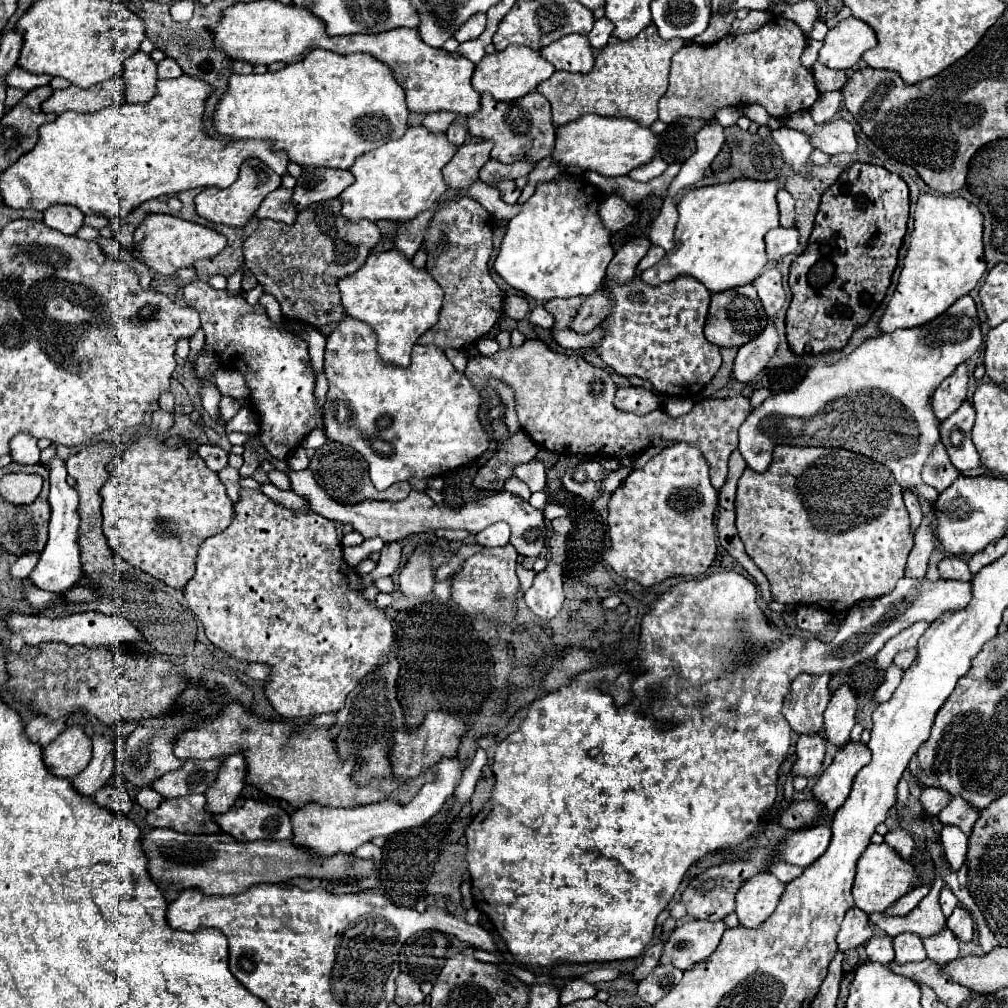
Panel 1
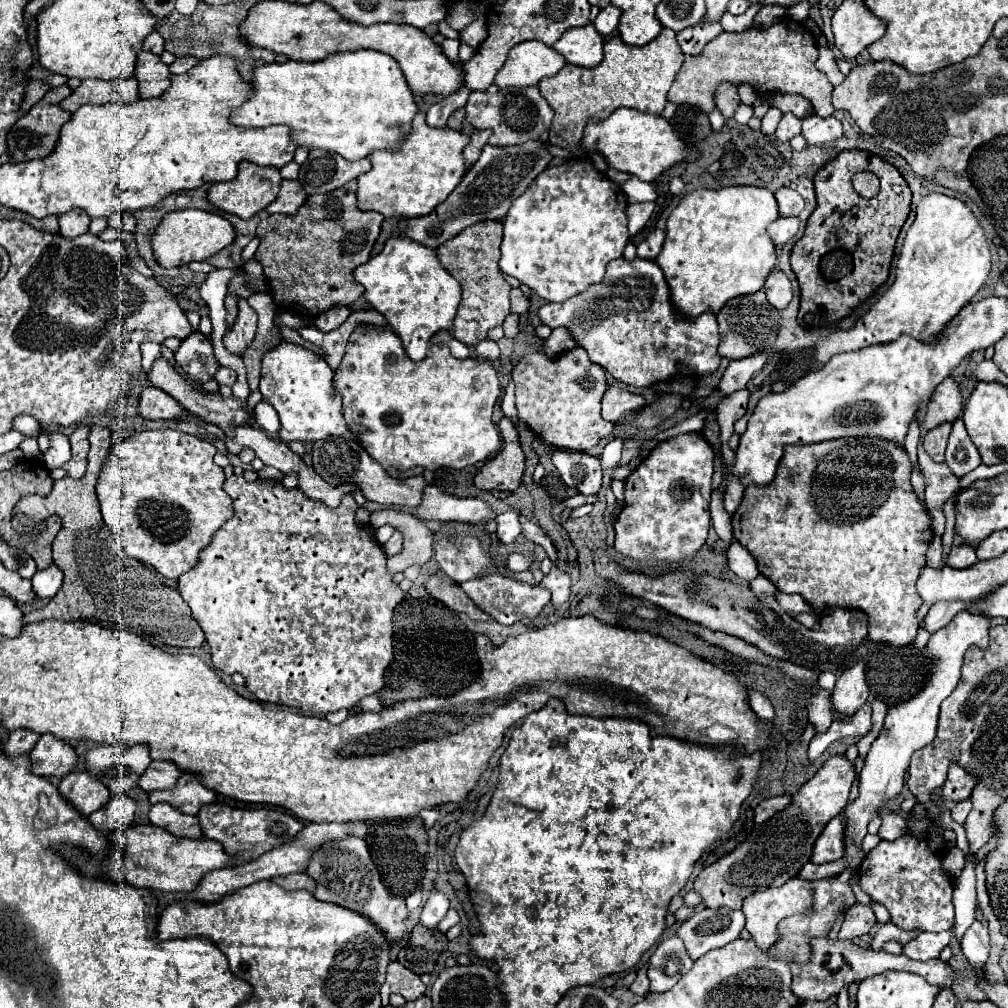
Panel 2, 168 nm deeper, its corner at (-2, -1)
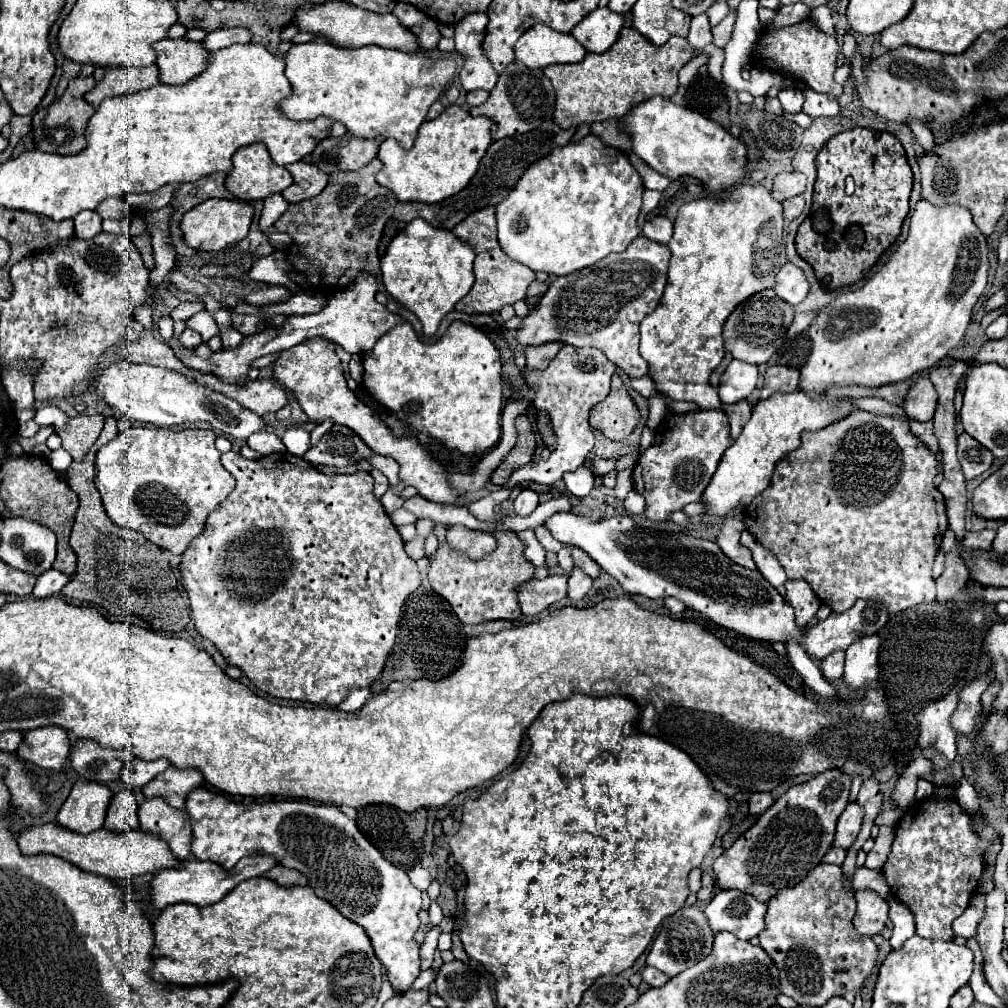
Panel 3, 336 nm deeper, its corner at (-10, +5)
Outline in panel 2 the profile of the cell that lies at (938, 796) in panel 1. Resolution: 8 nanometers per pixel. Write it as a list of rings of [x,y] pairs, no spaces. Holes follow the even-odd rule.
[[[952,764],[952,768],[948,770],[946,782],[940,786],[940,800],[954,802],[954,804],[962,802],[970,796],[974,786],[976,786],[976,780],[972,780],[972,776],[968,776],[962,768],[956,768],[956,764]]]

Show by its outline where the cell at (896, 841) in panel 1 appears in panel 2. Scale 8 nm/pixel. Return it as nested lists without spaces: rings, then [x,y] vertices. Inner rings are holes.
[[[884,814],[878,836],[882,840],[896,840],[896,838],[904,836],[906,830],[908,830],[908,826],[906,826],[904,818],[900,818],[898,814]]]

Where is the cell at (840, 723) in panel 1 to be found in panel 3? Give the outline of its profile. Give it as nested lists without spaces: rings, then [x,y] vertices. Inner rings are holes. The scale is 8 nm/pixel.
[[[862,636],[846,650],[846,664],[844,664],[844,680],[852,690],[858,690],[878,676],[878,648],[880,638]]]

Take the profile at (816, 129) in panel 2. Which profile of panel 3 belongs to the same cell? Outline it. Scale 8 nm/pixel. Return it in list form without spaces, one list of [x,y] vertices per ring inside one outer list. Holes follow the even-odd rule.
[[[804,88],[802,110],[812,118],[820,118],[820,116],[830,118],[830,116],[836,116],[840,112],[840,106],[832,94],[820,94],[820,92],[814,92],[812,88]]]

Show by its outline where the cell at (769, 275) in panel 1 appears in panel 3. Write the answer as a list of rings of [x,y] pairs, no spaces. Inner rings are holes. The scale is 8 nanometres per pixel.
[[[786,262],[780,268],[780,272],[776,276],[774,292],[782,300],[786,300],[788,304],[796,306],[796,304],[800,304],[806,298],[808,288],[810,288],[810,282],[808,282],[808,278],[804,276],[804,272],[798,266],[794,266],[792,262]]]

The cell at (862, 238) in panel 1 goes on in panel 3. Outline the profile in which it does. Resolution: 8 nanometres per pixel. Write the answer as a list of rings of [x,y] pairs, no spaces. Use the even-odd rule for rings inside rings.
[[[860,126],[840,132],[826,142],[816,156],[816,170],[814,208],[826,208],[830,212],[826,224],[832,228],[818,232],[812,218],[806,218],[796,234],[796,250],[808,264],[812,264],[822,284],[836,290],[862,280],[880,254],[898,238],[900,226],[908,214],[912,170],[896,136],[888,132],[878,134]],[[846,176],[852,176],[856,182],[856,192],[852,196],[844,192]]]

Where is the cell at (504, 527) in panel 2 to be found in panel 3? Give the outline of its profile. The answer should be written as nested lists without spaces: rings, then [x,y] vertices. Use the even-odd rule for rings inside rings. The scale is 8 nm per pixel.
[[[524,488],[514,500],[514,512],[520,516],[532,514],[536,506],[538,506],[538,492],[534,492],[530,488]]]

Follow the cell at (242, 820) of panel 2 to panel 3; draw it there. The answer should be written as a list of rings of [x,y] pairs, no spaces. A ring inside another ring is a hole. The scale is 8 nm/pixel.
[[[194,788],[186,796],[184,812],[192,822],[192,854],[198,860],[212,860],[224,870],[236,866],[236,862],[252,852],[270,854],[276,858],[278,864],[298,870],[308,876],[308,884],[316,890],[316,896],[330,902],[340,914],[348,920],[356,922],[368,934],[376,958],[386,968],[386,976],[394,990],[406,992],[410,990],[412,982],[420,974],[420,958],[418,958],[418,944],[414,940],[414,932],[420,926],[418,912],[422,906],[422,892],[413,886],[406,876],[404,868],[390,864],[358,830],[356,822],[344,816],[336,806],[328,804],[314,804],[304,800],[280,800],[280,802],[264,802],[248,810],[246,806],[238,806],[228,802],[226,796],[216,794],[206,788]]]

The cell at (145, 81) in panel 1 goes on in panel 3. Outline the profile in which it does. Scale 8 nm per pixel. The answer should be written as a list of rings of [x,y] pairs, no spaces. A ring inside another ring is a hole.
[[[164,38],[152,44],[152,48],[156,50],[156,66],[164,84],[190,82],[206,68],[208,58],[212,58],[212,52],[206,50],[202,42],[192,42],[188,38]]]

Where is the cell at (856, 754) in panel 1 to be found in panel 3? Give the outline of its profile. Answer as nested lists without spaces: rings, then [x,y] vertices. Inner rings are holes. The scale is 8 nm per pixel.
[[[830,770],[804,784],[790,786],[790,790],[780,796],[748,832],[714,860],[716,888],[744,890],[756,900],[766,902],[780,890],[802,882],[832,848],[836,820],[850,802],[850,784],[852,778],[848,778],[848,774]]]

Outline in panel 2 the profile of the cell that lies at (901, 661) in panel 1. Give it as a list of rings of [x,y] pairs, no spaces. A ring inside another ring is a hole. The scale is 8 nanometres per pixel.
[[[844,438],[844,440],[828,440],[820,444],[804,444],[804,446],[786,446],[784,456],[778,464],[776,476],[770,484],[766,486],[756,486],[750,484],[744,492],[744,498],[738,506],[738,510],[732,516],[732,526],[734,526],[734,538],[756,558],[760,574],[766,576],[780,592],[784,594],[800,594],[814,612],[818,614],[830,614],[840,610],[852,610],[860,608],[870,614],[872,622],[872,636],[870,640],[882,640],[888,642],[894,650],[900,650],[904,646],[910,646],[916,640],[918,632],[918,620],[916,620],[916,610],[920,608],[920,598],[916,596],[916,580],[920,570],[926,564],[926,550],[932,540],[932,530],[928,526],[928,512],[926,508],[918,502],[912,484],[910,484],[910,472],[912,464],[904,448],[896,448],[896,444],[888,444],[884,440],[864,440],[864,438]]]

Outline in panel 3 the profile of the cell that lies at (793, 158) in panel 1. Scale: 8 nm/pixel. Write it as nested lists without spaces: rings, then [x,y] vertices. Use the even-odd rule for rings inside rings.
[[[784,88],[778,92],[778,100],[786,112],[800,112],[802,110],[802,90],[798,88]]]

